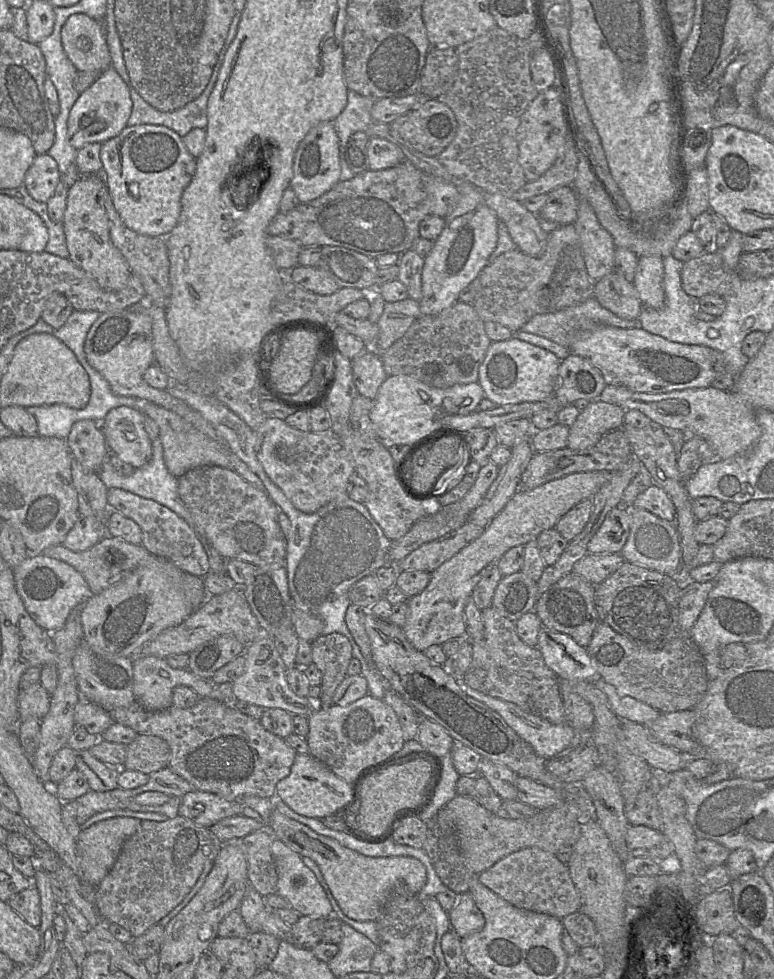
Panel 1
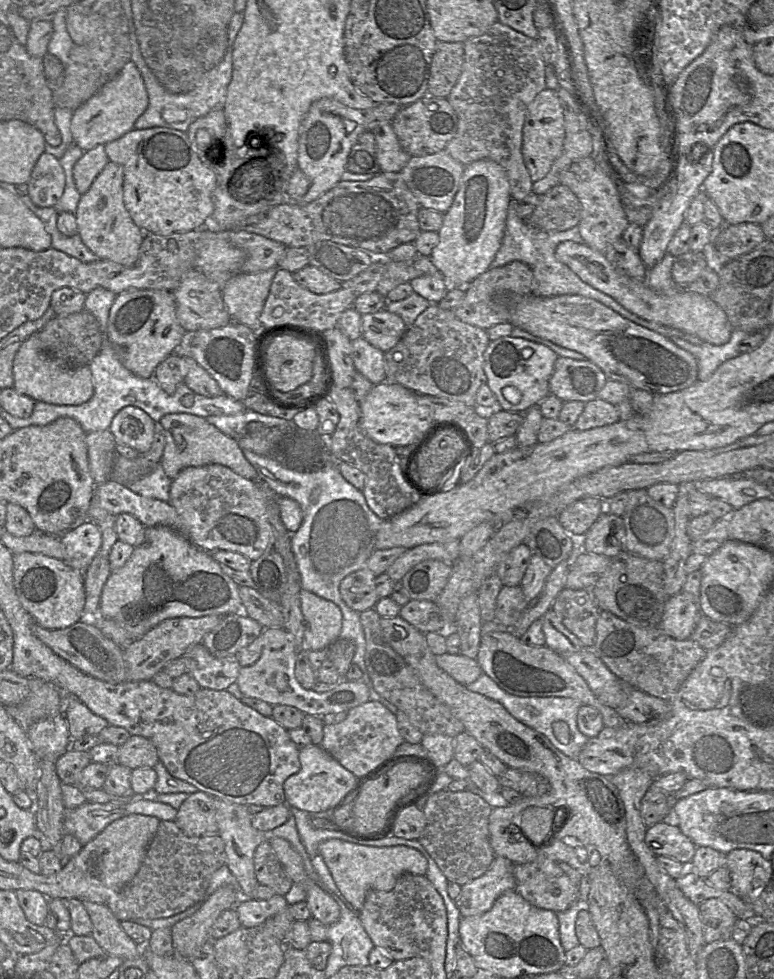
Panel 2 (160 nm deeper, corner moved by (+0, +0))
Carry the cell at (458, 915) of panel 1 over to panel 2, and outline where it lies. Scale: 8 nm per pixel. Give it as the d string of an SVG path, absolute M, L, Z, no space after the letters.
M495 856L484 874L462 885L461 892L455 900L461 916L483 914L504 892L515 890L514 865L507 858Z

